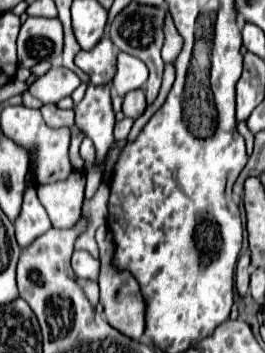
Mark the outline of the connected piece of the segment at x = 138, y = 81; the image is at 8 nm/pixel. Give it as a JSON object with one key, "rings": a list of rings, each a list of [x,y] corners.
{"rings":[[[118,53],[118,71],[111,86],[111,94],[124,97],[128,91],[142,89],[148,79],[148,67],[128,55],[128,53]]]}

